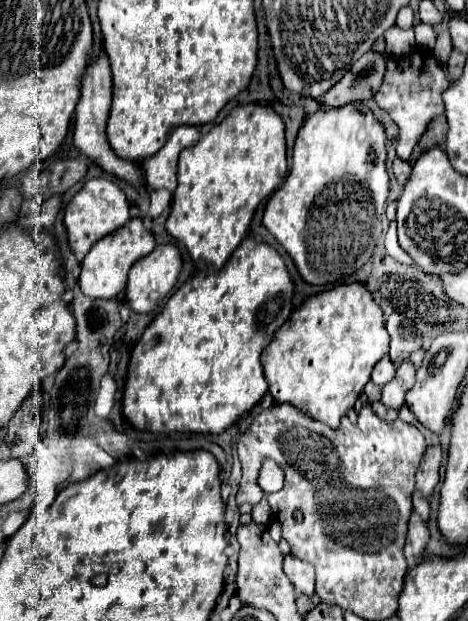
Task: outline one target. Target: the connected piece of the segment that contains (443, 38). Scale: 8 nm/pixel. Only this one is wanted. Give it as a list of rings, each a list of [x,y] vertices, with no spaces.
[[[440,29],[438,31],[438,41],[436,41],[436,47],[432,51],[434,57],[438,57],[438,63],[448,63],[448,57],[452,53],[452,43],[450,43],[450,35],[446,29]]]

